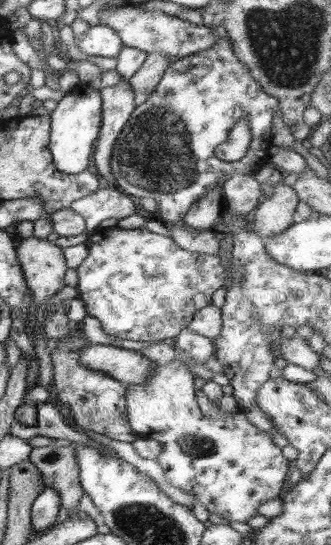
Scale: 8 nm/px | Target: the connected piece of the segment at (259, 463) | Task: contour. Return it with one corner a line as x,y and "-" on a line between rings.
175,359
165,365
159,365
157,362
153,362
153,370
151,370
151,374
147,376
145,382
127,386
127,417
129,419
129,425
131,425
131,431
135,431
137,435
141,435
141,438
143,439
155,439
155,441
163,443
163,450
161,450
161,454
157,456
156,461
164,469
165,477
171,485
176,486
177,489
183,489
183,491
187,491
187,493
191,493
191,495
195,495
195,499
209,511
209,514
216,514
217,517
225,518
229,520
229,522
233,521
247,524
252,517
260,515
260,505
267,503
267,501
271,501
271,499
284,497
285,489
283,489
283,485
285,485
285,482
287,481
287,470
289,469
290,461
283,456
283,453
281,452
282,448
273,443
272,438
267,432
259,430
247,420
247,416
245,416
246,410
243,409
243,407
237,412
228,413
225,418
214,419
203,415
197,405
195,390
190,371
187,365
181,362
181,360

